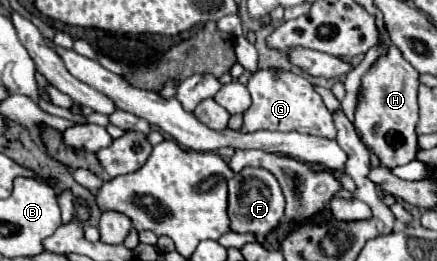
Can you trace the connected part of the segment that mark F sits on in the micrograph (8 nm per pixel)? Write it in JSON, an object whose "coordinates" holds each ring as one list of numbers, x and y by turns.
{"coordinates":[[248,167,242,169,240,173,236,173,230,181,228,181,228,215,232,221,232,229,236,233,246,233,252,231,258,235,258,241,262,241,282,219,284,215,284,193,280,189,280,183,276,181,276,177,262,167]]}

